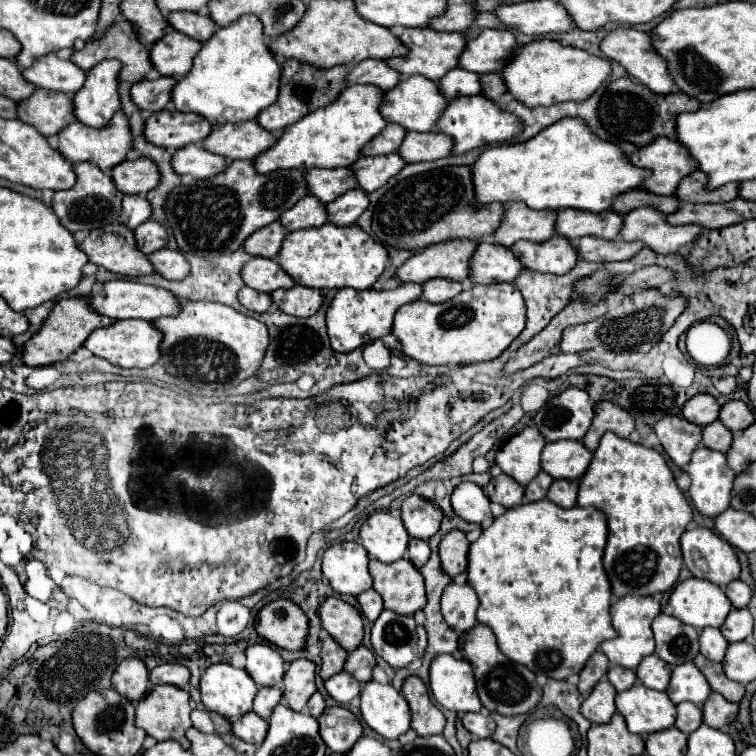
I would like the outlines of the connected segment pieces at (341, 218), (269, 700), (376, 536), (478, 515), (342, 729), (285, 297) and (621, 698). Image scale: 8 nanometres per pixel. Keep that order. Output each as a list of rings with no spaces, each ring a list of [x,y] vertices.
[[[361,188],[345,192],[335,202],[327,204],[329,222],[339,226],[351,226],[367,210],[367,206],[369,206],[369,194],[363,192]]]
[[[259,688],[255,702],[253,702],[253,712],[267,720],[271,716],[273,708],[279,704],[281,696],[283,696],[283,692],[279,688]]]
[[[377,512],[369,516],[359,530],[359,538],[367,554],[385,564],[403,558],[409,542],[409,534],[401,518],[389,512]]]
[[[461,482],[453,494],[451,494],[451,506],[455,510],[455,514],[467,522],[475,522],[475,524],[483,524],[489,522],[491,510],[489,510],[489,500],[483,494],[483,490],[473,484],[473,482]]]
[[[333,706],[319,716],[319,734],[331,752],[347,754],[361,736],[361,724],[347,708]]]
[[[295,284],[289,290],[275,290],[275,292],[271,292],[271,298],[279,310],[283,310],[291,316],[299,316],[299,318],[313,316],[323,304],[321,290],[299,286],[299,284]]]
[[[635,684],[631,690],[619,692],[615,698],[617,712],[625,718],[627,728],[633,734],[645,736],[649,732],[665,730],[675,724],[675,704],[665,692],[651,690],[643,684]]]

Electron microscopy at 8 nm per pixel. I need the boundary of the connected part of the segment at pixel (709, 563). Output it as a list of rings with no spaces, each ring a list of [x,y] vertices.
[[[707,528],[683,532],[681,550],[685,566],[695,578],[709,580],[721,588],[739,578],[741,568],[735,550]]]

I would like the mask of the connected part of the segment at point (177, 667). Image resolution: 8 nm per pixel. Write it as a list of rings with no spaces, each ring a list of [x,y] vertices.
[[[161,664],[149,672],[149,682],[153,686],[157,684],[171,684],[183,688],[189,682],[189,670],[181,664]]]

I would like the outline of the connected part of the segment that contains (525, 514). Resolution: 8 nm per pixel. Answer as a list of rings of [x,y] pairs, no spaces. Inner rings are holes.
[[[547,498],[539,504],[519,504],[495,518],[469,546],[467,584],[479,596],[477,622],[489,626],[503,654],[535,674],[563,680],[579,674],[603,640],[615,638],[609,602],[611,584],[603,572],[601,556],[607,540],[605,514],[595,508],[559,508]]]

